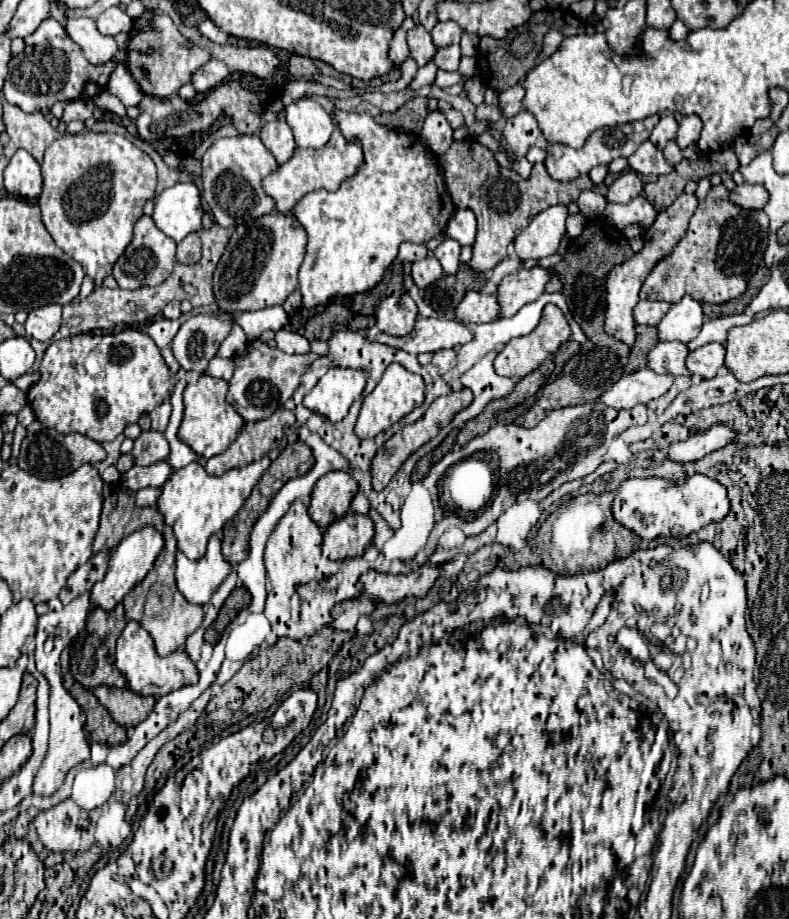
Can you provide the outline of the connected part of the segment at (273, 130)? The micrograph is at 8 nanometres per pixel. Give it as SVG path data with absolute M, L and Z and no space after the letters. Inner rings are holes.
M282 119L266 123L260 129L260 139L262 139L264 147L274 155L274 159L280 165L286 163L292 157L294 149L296 149L296 143L294 143L294 137L292 137L292 129Z

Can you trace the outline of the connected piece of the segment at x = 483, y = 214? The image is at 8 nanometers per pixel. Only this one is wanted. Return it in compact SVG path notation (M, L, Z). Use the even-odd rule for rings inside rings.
M464 139L460 143L452 143L452 147L440 155L440 165L444 171L446 187L452 195L452 201L460 209L470 209L478 221L476 243L472 247L470 267L474 271L488 271L494 269L502 259L506 259L506 247L516 235L528 225L528 217L536 215L548 205L552 205L552 191L558 193L560 183L552 189L552 179L548 177L542 163L532 167L528 179L522 179L514 169L502 169L494 155L480 145L478 141Z

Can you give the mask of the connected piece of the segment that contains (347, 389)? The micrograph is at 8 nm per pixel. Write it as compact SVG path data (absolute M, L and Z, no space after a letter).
M330 367L304 397L304 407L336 423L342 421L366 387L366 373L358 369Z

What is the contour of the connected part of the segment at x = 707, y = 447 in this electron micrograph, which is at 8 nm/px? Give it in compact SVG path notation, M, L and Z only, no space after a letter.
M712 425L710 429L702 433L694 433L690 439L680 441L670 447L670 459L678 463L686 461L698 461L708 453L714 453L718 449L724 449L736 439L736 429L730 425Z

